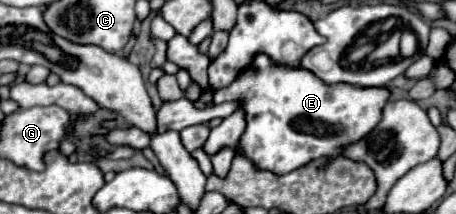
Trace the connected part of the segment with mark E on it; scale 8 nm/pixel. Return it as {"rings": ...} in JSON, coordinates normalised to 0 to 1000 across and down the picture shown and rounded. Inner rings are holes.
{"rings":[[[379,168],[366,196],[366,280],[384,290],[397,318],[410,318],[419,374],[441,402],[445,430],[467,439],[467,486],[524,467],[529,505],[542,523],[542,598],[524,654],[524,701],[559,757],[564,785],[594,794],[603,813],[629,813],[691,738],[721,729],[735,738],[748,720],[748,692],[792,654],[805,636],[836,561],[836,514],[853,458],[853,430],[844,411],[787,411],[770,393],[708,393],[695,355],[686,355],[678,327],[664,318],[629,318],[629,308],[603,308],[581,252],[559,262],[559,290],[550,318],[542,318],[511,393],[498,411],[467,421],[454,383],[454,308],[461,299],[456,262],[436,252],[432,215],[414,206],[406,168]]]}

